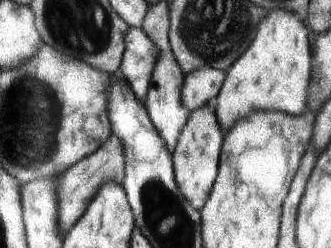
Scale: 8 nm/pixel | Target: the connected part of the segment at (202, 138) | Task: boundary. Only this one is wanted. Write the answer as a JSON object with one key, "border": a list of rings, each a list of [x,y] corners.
{"border":[[[206,104],[205,107],[191,112],[187,126],[182,131],[176,150],[172,154],[177,186],[180,187],[181,194],[195,210],[200,211],[204,208],[204,204],[215,182],[224,133],[220,128],[214,108]]]}

